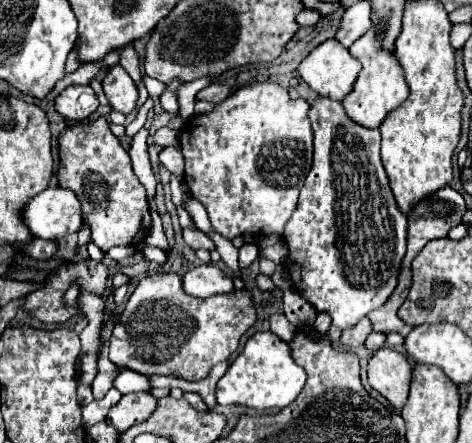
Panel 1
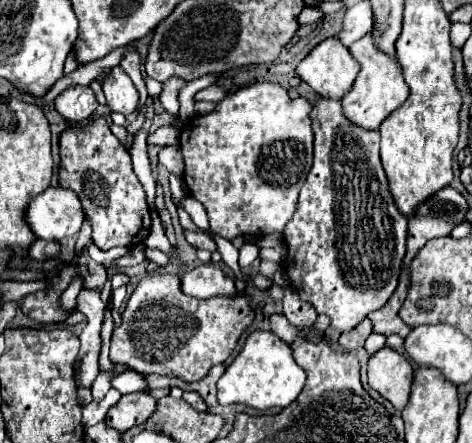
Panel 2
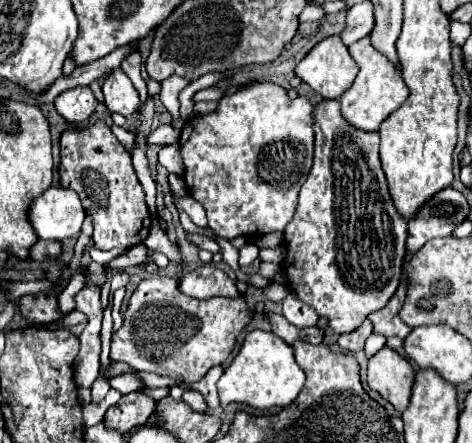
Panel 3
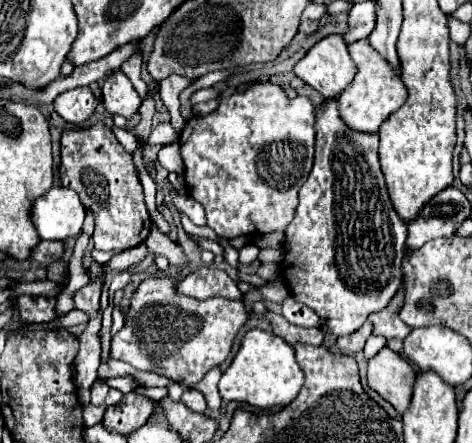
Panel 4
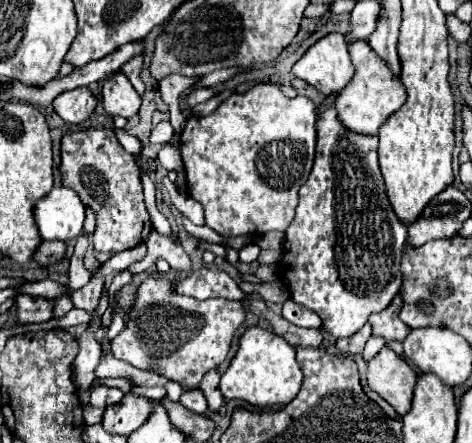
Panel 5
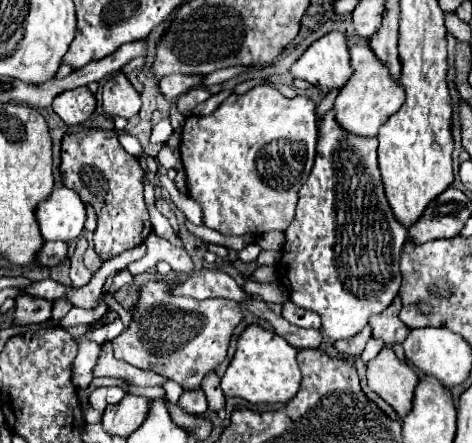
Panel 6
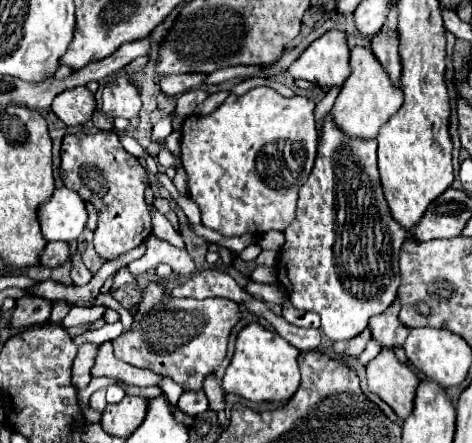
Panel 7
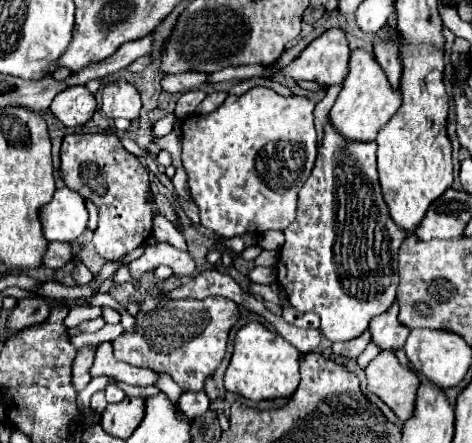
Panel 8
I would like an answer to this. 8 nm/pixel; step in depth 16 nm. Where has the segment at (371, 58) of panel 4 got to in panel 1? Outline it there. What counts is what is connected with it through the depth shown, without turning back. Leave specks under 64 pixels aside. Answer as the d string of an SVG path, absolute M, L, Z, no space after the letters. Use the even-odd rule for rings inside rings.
M372 14L372 28L350 46L350 54L362 64L362 70L350 94L342 100L346 116L364 128L378 128L382 120L388 116L388 112L398 108L408 98L408 84L404 80L402 66L394 56L388 56L388 52L380 50L380 46L376 44L376 36L374 36L376 26L378 26L378 18L376 14Z

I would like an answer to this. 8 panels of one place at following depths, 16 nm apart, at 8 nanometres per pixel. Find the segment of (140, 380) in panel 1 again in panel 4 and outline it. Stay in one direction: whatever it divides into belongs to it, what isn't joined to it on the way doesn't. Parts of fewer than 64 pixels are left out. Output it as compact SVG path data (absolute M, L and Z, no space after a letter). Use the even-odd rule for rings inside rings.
M124 376L124 378L107 378L105 381L109 387L118 388L124 394L128 394L128 392L132 392L136 388L136 382L130 376Z

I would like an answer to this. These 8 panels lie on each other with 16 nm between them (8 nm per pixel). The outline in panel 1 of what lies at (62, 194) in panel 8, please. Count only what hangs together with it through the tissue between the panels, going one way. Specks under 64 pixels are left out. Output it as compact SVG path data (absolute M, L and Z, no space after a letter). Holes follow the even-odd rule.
M46 188L28 202L24 222L32 228L36 238L60 240L76 234L82 226L82 206L72 190Z

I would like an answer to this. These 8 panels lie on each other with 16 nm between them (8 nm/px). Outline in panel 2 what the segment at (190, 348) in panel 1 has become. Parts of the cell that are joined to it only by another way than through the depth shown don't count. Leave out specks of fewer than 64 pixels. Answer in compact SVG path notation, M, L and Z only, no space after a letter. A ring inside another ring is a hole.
M154 274L144 278L134 294L128 300L126 310L122 312L122 326L114 330L112 344L110 344L110 360L128 364L136 372L144 374L162 374L170 378L180 378L184 382L198 382L202 380L208 370L216 364L222 364L230 352L236 348L238 336L242 330L254 320L254 310L248 306L248 300L242 292L238 296L214 296L208 300L198 300L192 296L186 296L180 290L180 278L170 274Z

